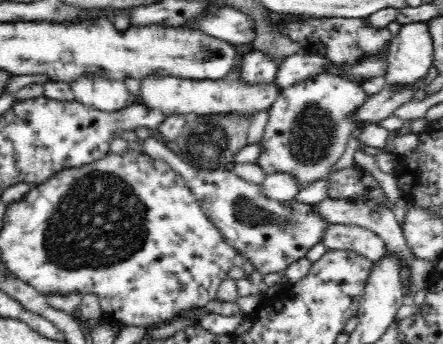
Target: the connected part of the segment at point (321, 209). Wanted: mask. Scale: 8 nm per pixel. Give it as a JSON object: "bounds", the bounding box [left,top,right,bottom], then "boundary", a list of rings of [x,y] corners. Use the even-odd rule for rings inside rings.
{"bounds":[311,200,415,303],"boundary":[[[327,200],[311,206],[312,212],[317,214],[326,224],[343,224],[343,225],[356,225],[362,228],[371,230],[374,234],[377,234],[381,240],[386,244],[386,251],[389,255],[393,255],[397,261],[399,261],[399,281],[402,282],[402,290],[404,290],[404,297],[406,303],[409,303],[413,299],[411,295],[411,263],[415,260],[414,255],[408,249],[406,238],[402,234],[402,230],[395,220],[395,216],[392,210],[386,210],[385,207],[379,207],[375,204],[364,204],[364,202],[346,202],[345,200]]]}

